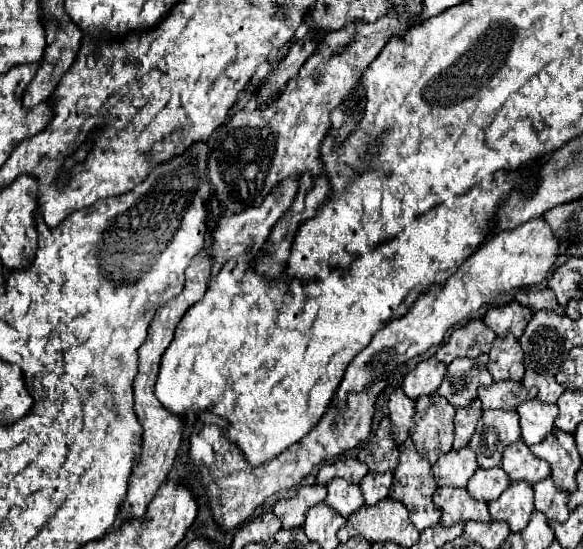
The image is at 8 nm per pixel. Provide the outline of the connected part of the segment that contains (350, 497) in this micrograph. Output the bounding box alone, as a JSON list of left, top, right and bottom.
[325,479,365,517]

